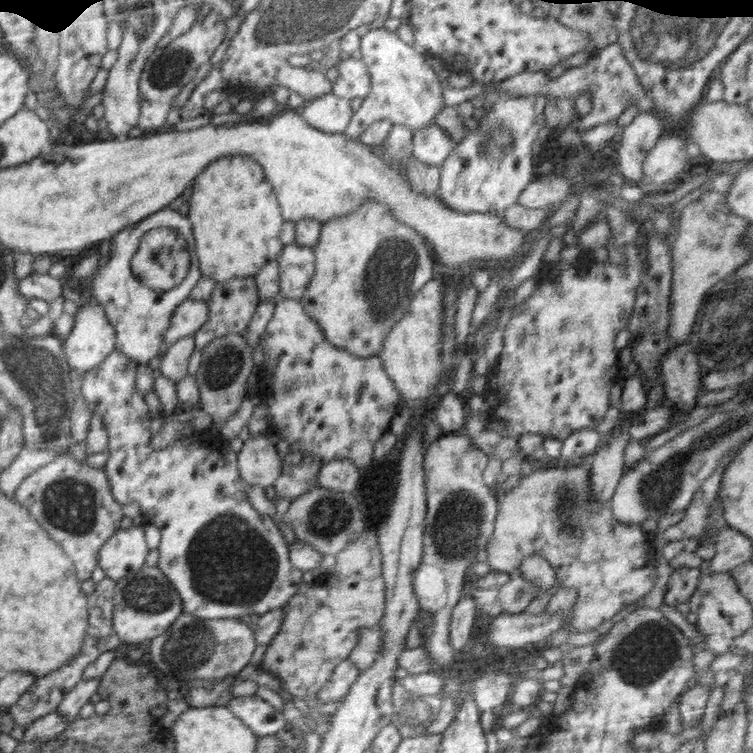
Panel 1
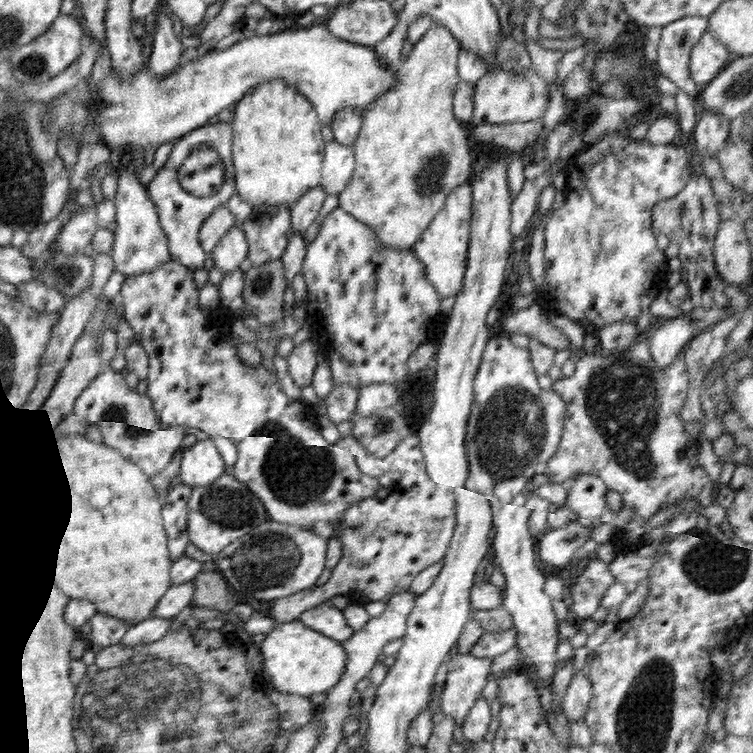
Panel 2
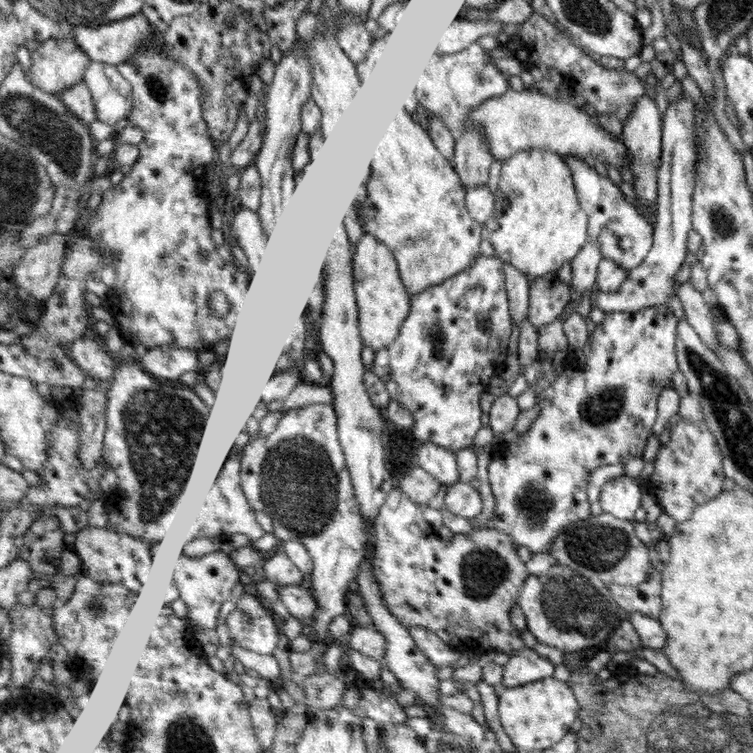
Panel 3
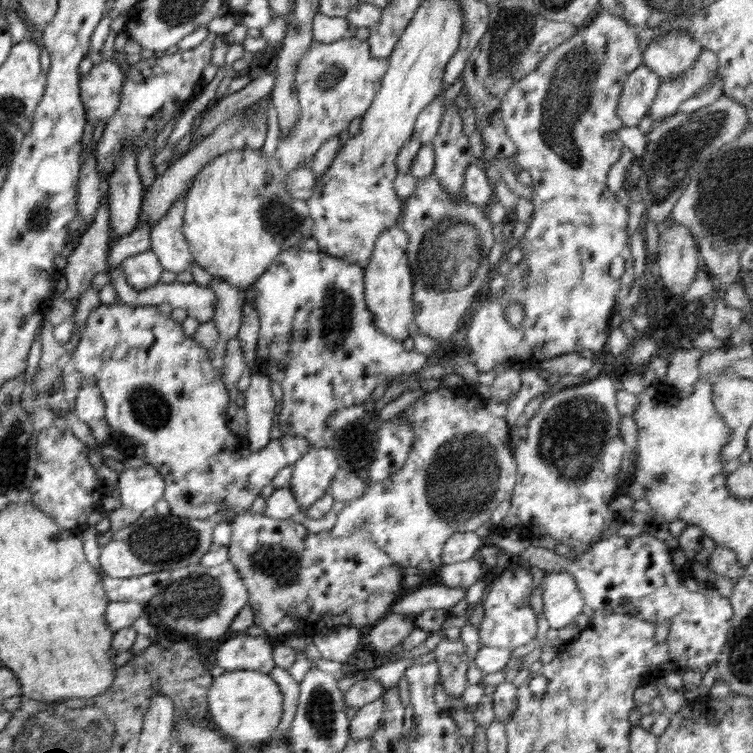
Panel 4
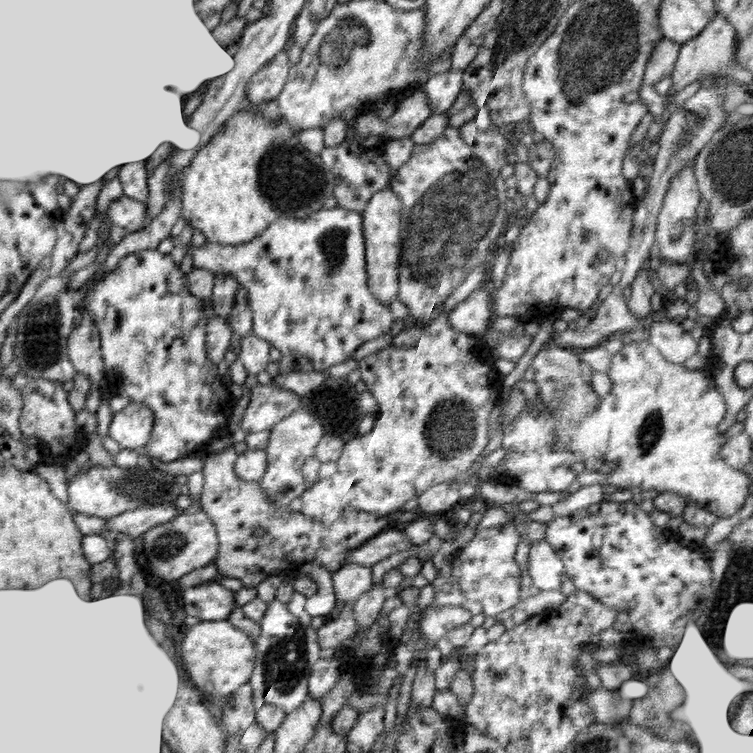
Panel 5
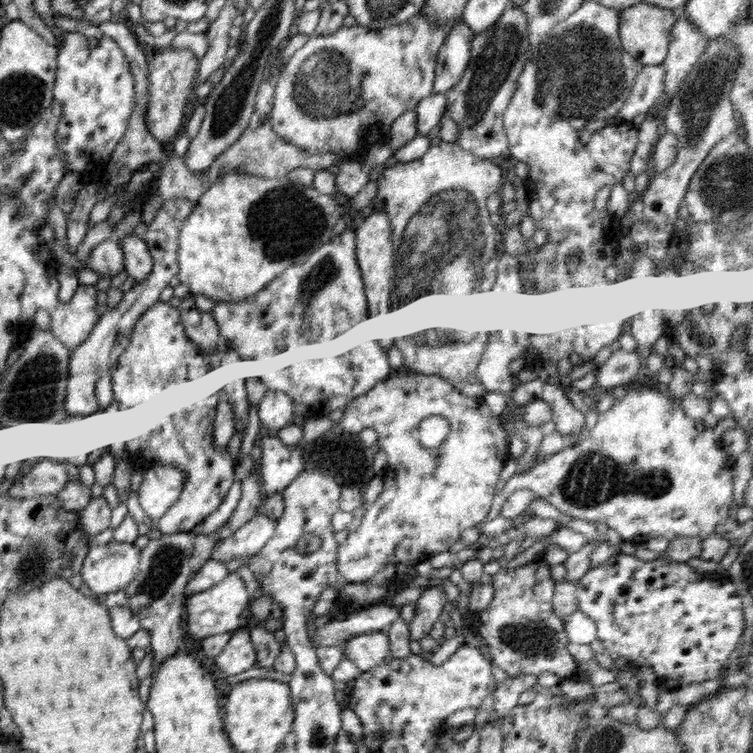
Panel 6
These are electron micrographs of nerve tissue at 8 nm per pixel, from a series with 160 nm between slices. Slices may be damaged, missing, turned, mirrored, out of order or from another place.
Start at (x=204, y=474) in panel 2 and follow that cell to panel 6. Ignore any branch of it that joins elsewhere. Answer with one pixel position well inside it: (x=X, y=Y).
(x=161, y=487)

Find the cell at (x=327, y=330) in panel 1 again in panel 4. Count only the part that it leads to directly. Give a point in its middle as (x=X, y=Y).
(x=355, y=202)

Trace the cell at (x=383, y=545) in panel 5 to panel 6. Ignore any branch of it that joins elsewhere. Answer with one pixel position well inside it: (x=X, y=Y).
(x=377, y=619)

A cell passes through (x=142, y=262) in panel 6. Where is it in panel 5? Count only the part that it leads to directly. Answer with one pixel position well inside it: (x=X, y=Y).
(x=134, y=178)

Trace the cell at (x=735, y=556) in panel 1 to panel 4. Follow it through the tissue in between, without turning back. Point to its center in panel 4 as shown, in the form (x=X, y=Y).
(x=746, y=483)

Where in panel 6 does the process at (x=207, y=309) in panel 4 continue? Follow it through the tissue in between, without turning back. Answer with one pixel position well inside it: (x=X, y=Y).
(x=311, y=326)

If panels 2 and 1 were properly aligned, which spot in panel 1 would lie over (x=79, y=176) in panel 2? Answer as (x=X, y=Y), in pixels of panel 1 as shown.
(x=36, y=262)

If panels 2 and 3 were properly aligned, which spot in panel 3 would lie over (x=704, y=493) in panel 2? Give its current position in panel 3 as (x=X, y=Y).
(x=89, y=538)

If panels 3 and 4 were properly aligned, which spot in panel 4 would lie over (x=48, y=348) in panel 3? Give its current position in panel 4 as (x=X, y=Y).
(x=685, y=357)

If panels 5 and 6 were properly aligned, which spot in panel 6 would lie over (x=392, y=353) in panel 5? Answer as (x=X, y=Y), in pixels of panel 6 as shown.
(x=403, y=397)

